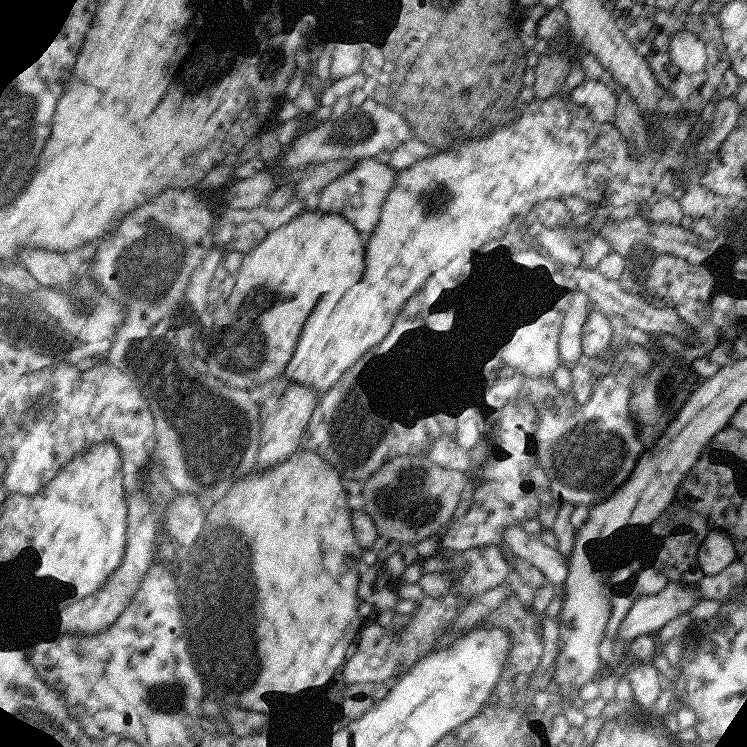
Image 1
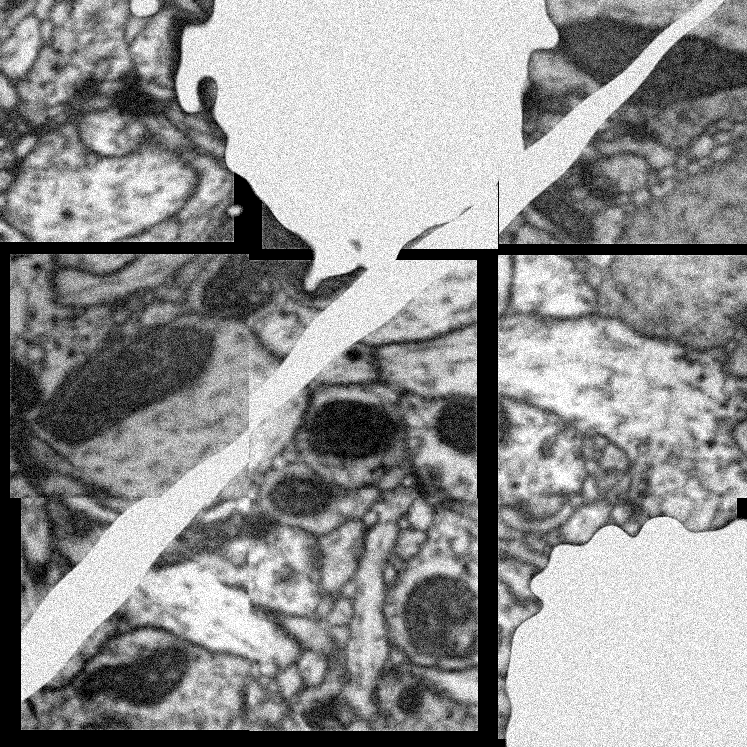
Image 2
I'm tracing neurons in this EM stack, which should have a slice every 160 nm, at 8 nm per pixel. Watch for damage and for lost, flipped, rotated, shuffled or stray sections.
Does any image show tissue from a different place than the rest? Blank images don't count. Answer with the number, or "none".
none

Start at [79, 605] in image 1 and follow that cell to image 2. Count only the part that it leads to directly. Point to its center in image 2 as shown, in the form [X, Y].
[73, 288]

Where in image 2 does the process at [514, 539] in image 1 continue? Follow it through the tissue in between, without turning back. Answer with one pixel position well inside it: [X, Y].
[338, 550]

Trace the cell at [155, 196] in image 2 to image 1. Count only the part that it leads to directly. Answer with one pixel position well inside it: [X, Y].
[53, 549]

